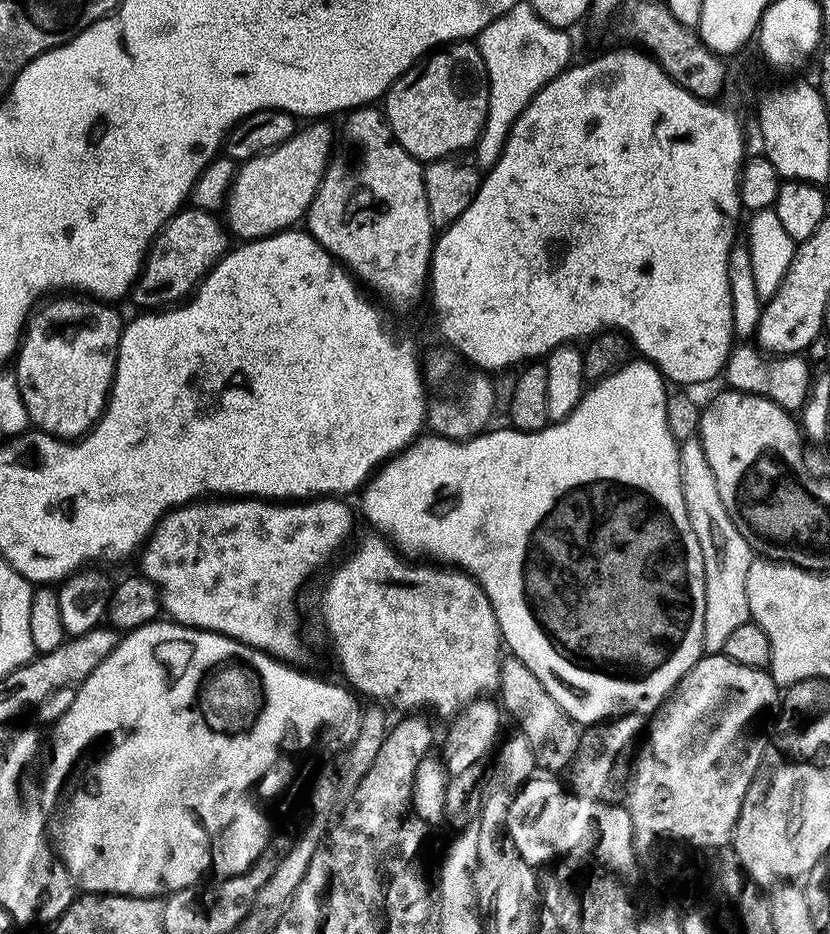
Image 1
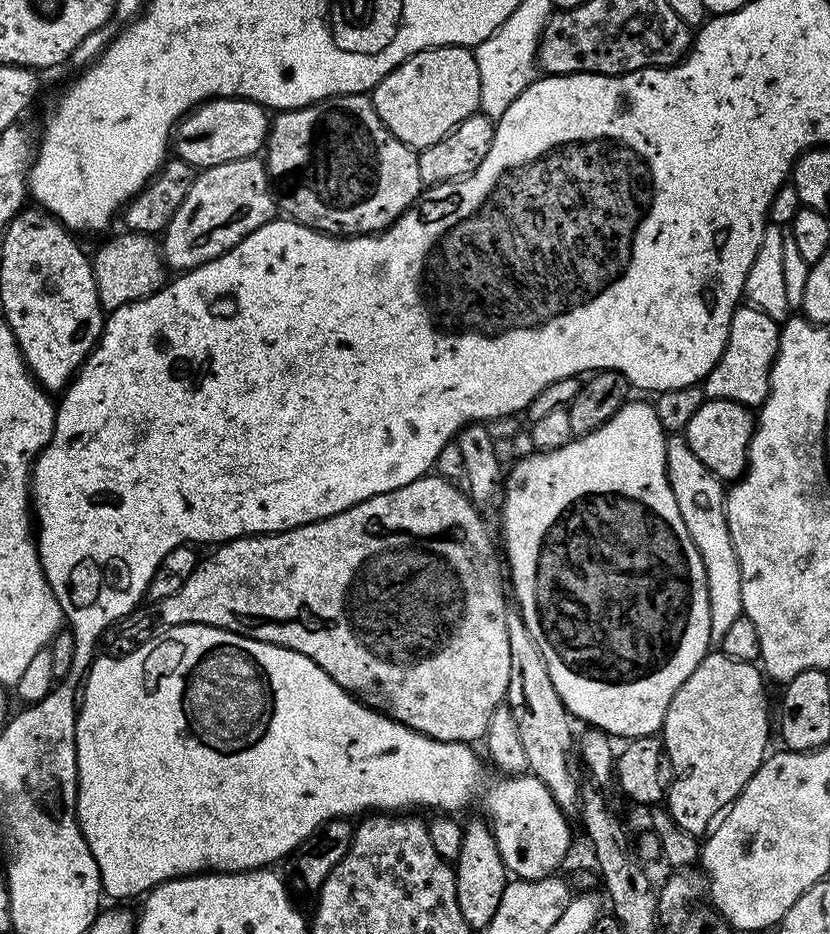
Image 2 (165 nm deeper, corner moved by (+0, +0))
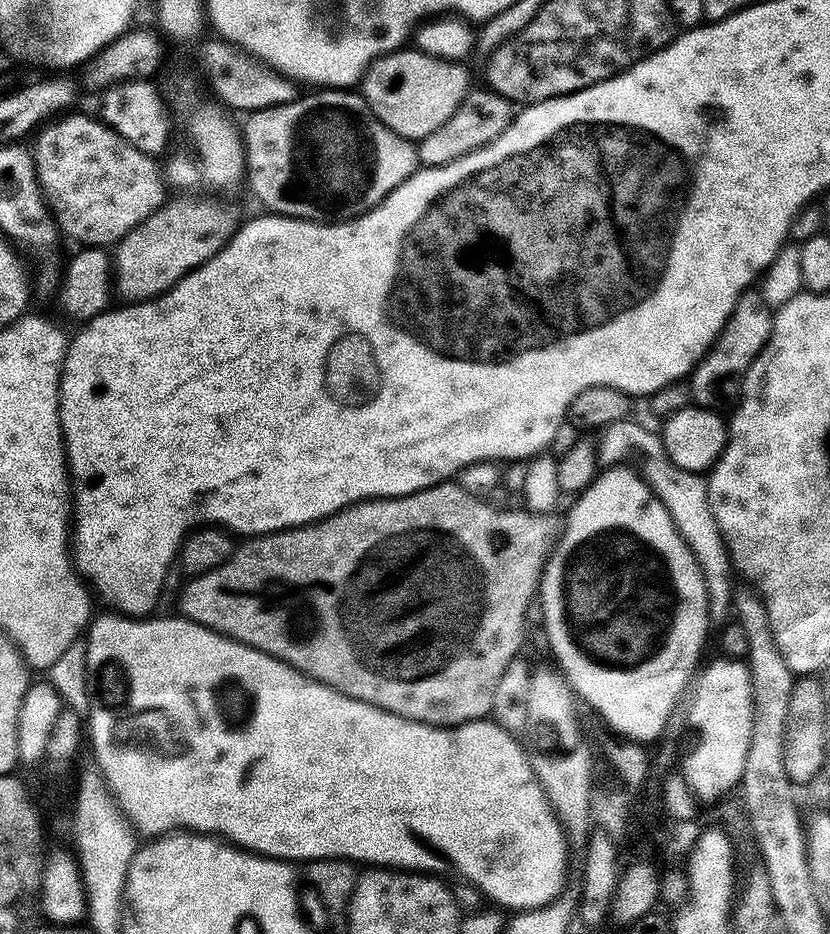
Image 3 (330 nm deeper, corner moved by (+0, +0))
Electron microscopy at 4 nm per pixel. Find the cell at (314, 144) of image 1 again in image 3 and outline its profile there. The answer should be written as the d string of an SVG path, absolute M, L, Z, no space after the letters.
M184 194L180 200L169 199L146 222L134 226L130 234L120 239L114 248L114 292L124 302L152 300L163 296L184 275L205 264L218 254L233 234L242 217L236 208L224 198L201 198L196 194Z

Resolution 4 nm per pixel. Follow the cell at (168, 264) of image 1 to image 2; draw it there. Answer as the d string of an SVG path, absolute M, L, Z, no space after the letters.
M124 230L121 233L121 236L106 241L97 250L96 256L94 252L91 257L100 307L105 310L120 308L123 304L132 304L135 300L145 300L166 283L166 265L161 245L153 237L143 236L141 232Z

